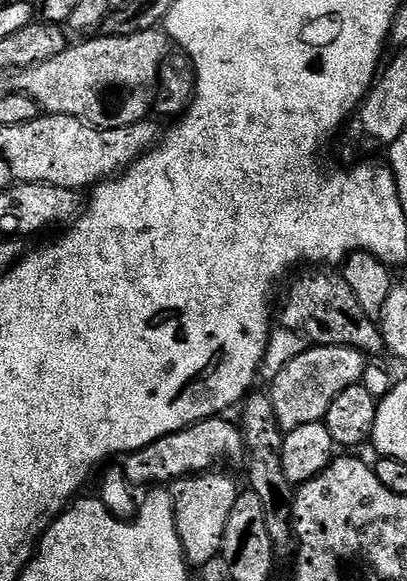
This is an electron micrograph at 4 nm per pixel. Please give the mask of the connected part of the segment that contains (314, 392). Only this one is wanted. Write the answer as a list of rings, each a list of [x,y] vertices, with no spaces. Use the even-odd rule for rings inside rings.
[[[333,344],[308,346],[270,382],[272,409],[281,429],[289,432],[310,422],[323,421],[326,410],[330,410],[330,402],[334,402],[342,390],[363,381],[365,367],[366,356],[359,348]]]

